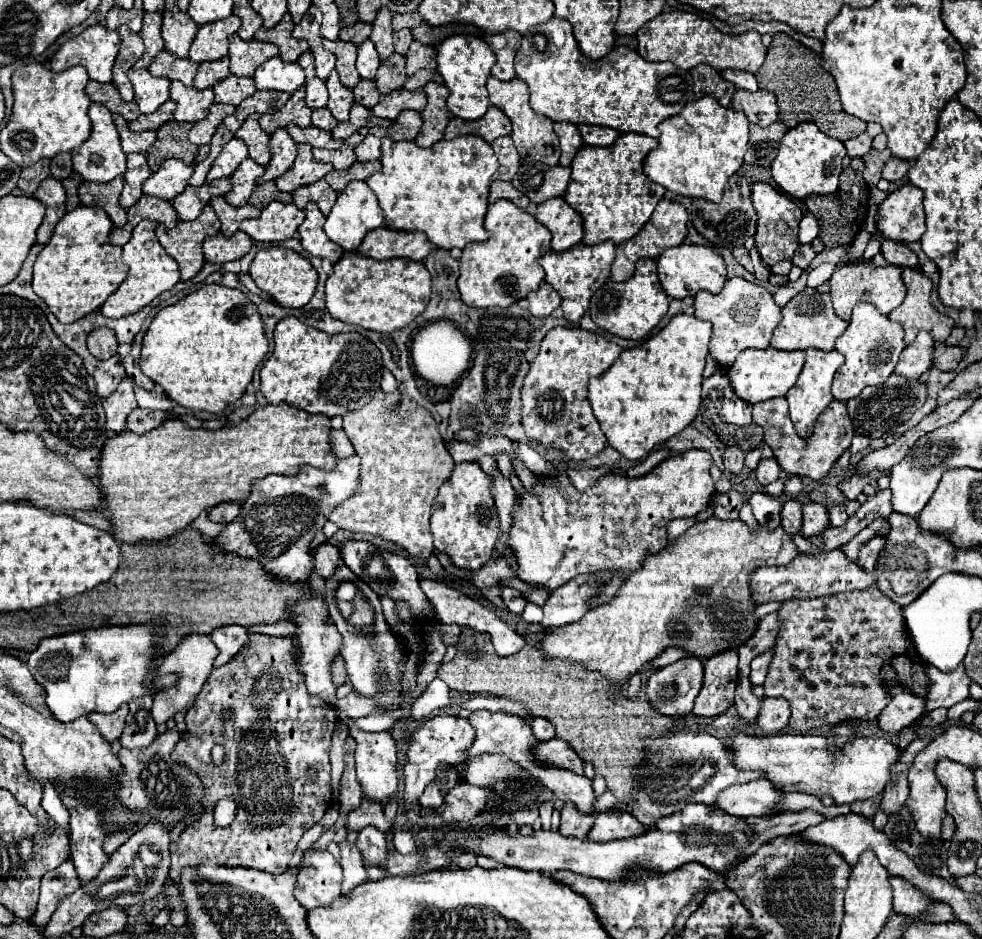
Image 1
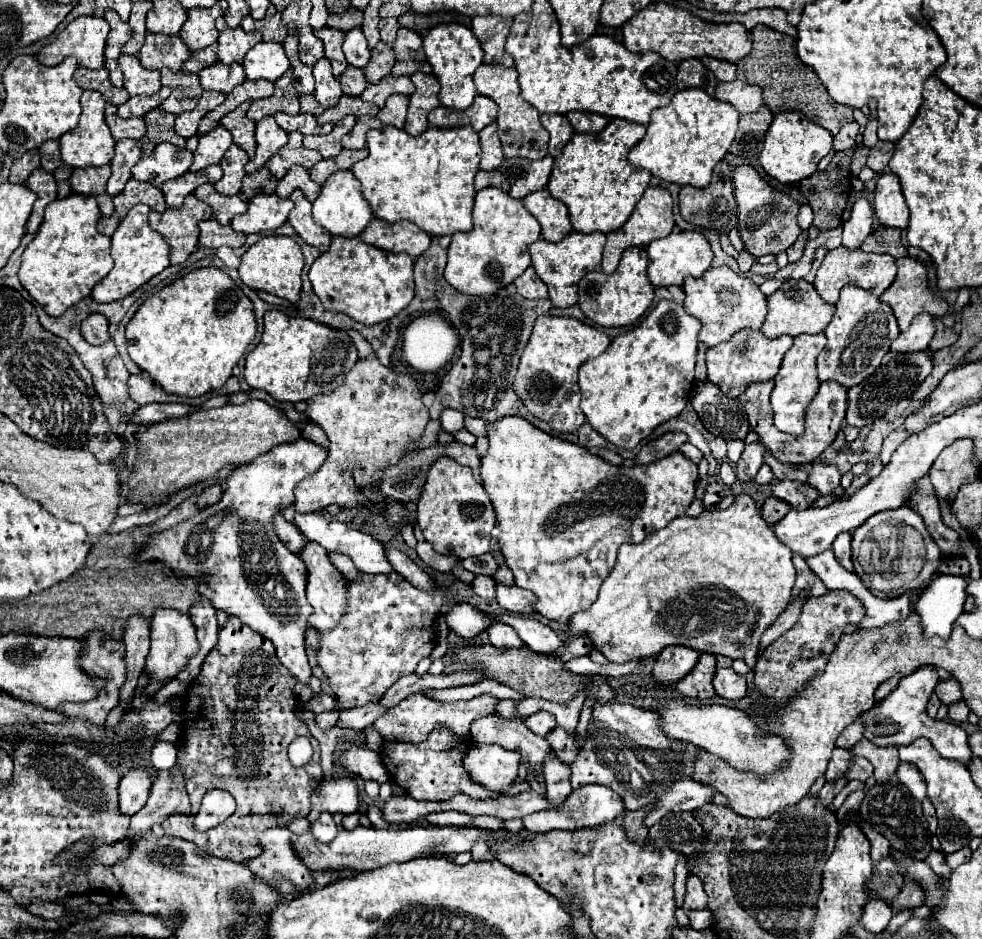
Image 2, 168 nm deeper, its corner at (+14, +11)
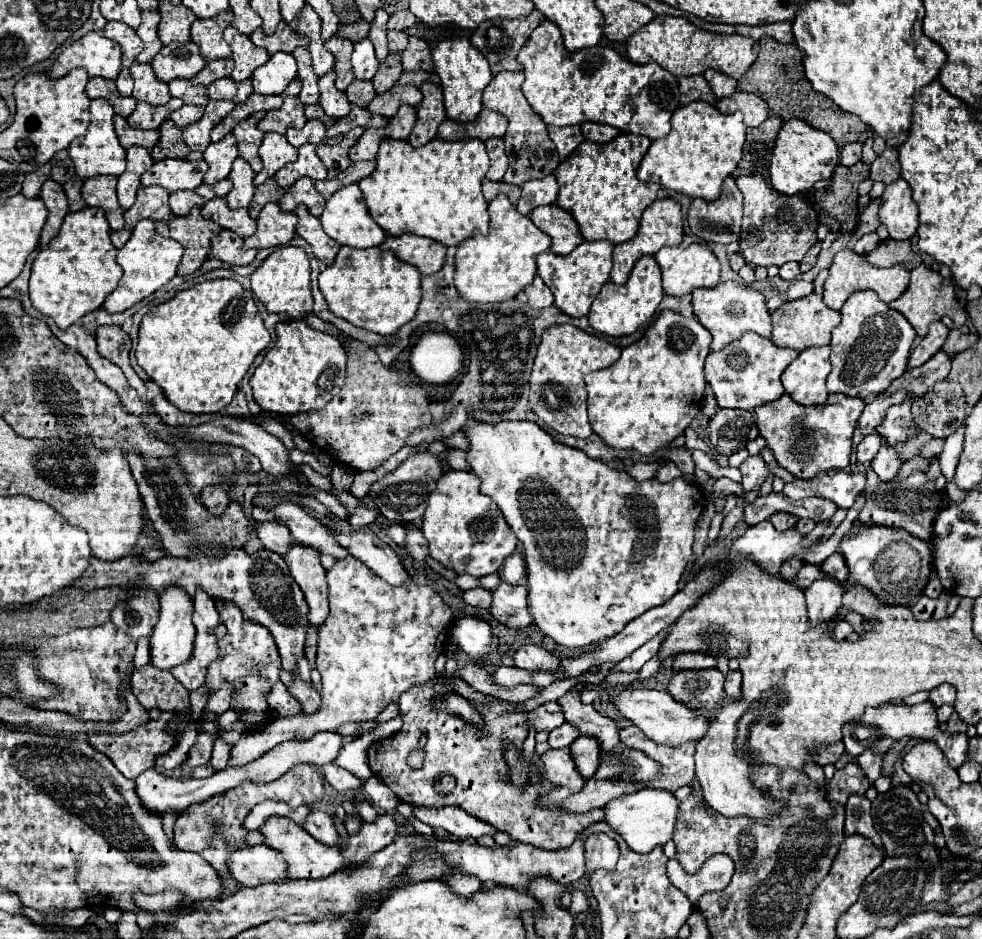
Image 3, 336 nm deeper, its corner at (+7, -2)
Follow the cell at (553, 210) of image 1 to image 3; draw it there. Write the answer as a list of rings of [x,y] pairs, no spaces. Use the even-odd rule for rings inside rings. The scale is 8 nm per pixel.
[[[557,205],[537,207],[531,211],[529,217],[543,233],[551,237],[551,251],[557,255],[567,255],[579,243],[583,243],[583,237],[571,213]]]

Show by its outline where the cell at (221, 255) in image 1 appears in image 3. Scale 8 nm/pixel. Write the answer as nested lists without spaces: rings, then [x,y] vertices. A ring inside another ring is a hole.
[[[225,229],[211,241],[211,255],[229,265],[249,265],[255,259],[255,253],[255,249],[243,249],[243,239]]]

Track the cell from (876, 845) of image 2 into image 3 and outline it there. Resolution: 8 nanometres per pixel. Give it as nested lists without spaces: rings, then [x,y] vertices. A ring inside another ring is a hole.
[[[853,795],[849,797],[847,805],[845,805],[845,811],[847,811],[847,817],[845,817],[845,835],[863,835],[867,839],[871,839],[881,851],[883,851],[883,845],[881,845],[881,837],[877,835],[875,827],[873,827],[873,819],[871,819],[871,803],[867,797],[859,797],[859,795]]]

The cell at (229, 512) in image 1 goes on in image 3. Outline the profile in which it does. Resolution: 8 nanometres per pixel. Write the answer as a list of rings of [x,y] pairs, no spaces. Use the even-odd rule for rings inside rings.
[[[211,485],[211,487],[205,487],[205,489],[201,491],[201,503],[205,505],[205,509],[207,509],[211,515],[223,515],[225,509],[227,509],[227,505],[231,503],[231,499],[229,499],[225,487]]]

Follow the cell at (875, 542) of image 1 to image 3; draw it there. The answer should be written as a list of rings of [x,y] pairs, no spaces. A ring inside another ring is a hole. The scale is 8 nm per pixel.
[[[837,551],[833,553],[831,557],[827,557],[823,563],[821,563],[821,569],[825,569],[825,573],[829,573],[833,579],[841,579],[843,583],[847,583],[847,577],[849,577],[849,567],[843,559],[843,555]]]

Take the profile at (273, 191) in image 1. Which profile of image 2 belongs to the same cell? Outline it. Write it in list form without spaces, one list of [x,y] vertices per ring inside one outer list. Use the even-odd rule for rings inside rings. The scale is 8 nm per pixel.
[[[264,166],[264,168],[260,168],[260,170],[244,176],[242,188],[240,188],[240,194],[238,194],[238,196],[240,196],[244,202],[248,202],[252,196],[256,196],[256,194],[260,194],[260,192],[272,194],[272,192],[276,190],[276,182],[278,182],[278,180],[276,180],[276,178],[268,172],[268,168]]]

